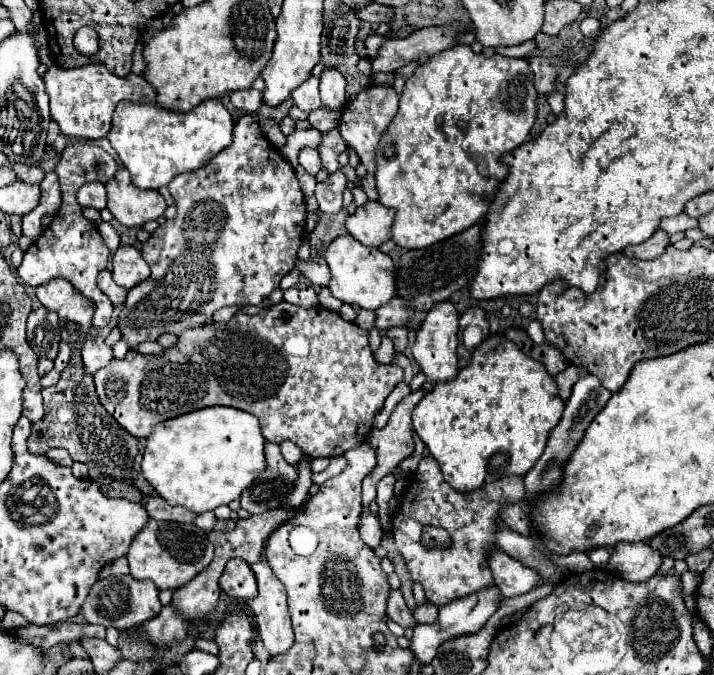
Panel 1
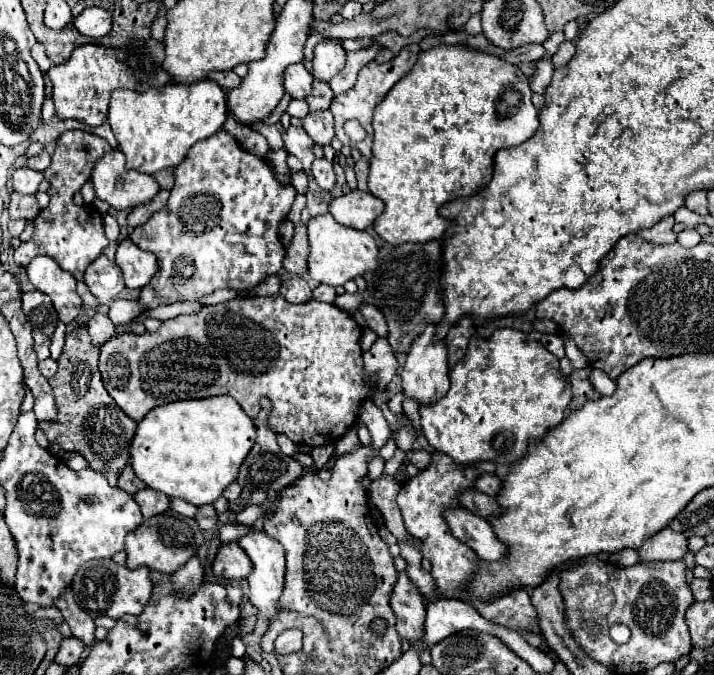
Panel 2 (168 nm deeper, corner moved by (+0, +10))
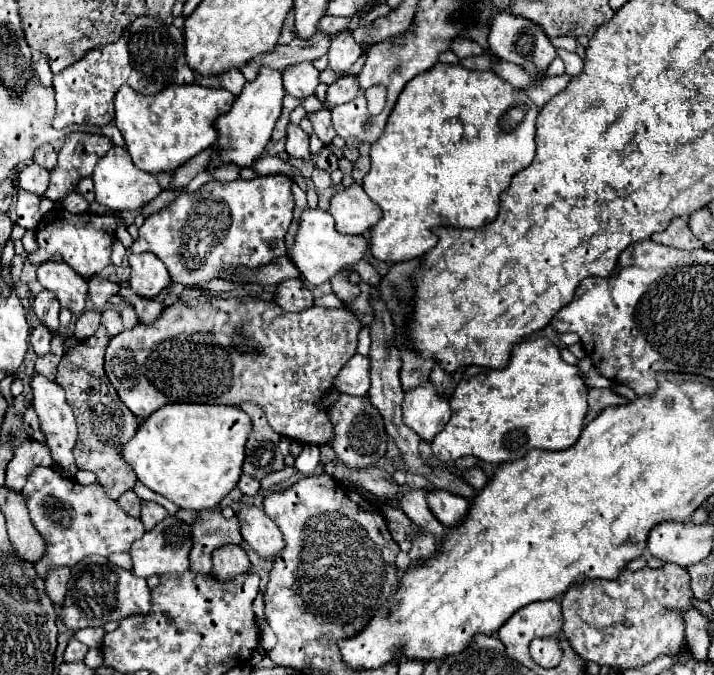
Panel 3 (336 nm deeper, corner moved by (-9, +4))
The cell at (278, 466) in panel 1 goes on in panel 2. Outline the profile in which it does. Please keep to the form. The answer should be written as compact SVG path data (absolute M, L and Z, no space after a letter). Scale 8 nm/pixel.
M262 398L260 404L260 414L254 420L254 424L258 428L258 438L256 438L256 444L250 450L246 462L240 466L238 484L242 486L242 490L248 490L248 492L254 492L254 490L262 490L262 492L282 492L284 488L292 486L304 474L304 466L294 456L286 456L286 454L280 452L280 448L276 444L276 434L266 426L266 418L268 418L268 414L271 411L270 401L267 398Z

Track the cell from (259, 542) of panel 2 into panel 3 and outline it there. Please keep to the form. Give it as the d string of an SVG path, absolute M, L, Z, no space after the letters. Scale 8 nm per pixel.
M241 506L237 510L237 518L241 522L243 540L263 560L273 560L283 548L283 536L277 524L263 512L263 508L257 506Z

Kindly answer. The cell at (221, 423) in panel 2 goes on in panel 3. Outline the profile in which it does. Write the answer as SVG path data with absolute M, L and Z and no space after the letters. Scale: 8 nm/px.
M169 404L139 422L135 436L123 444L121 456L135 470L137 480L149 490L165 496L185 510L203 510L217 506L239 482L245 458L245 442L251 434L249 416L237 406L213 404Z

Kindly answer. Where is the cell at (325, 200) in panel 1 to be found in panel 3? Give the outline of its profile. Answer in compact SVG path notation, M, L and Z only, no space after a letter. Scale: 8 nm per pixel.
M315 168L313 174L311 174L311 180L313 180L313 184L315 184L317 190L325 190L325 188L331 186L329 172L327 172L327 170L319 170L319 168Z

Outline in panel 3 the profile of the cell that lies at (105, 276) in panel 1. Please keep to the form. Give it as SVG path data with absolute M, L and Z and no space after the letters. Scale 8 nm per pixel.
M99 276L89 278L89 296L95 308L103 308L117 292L119 292L119 286L115 282L109 282Z

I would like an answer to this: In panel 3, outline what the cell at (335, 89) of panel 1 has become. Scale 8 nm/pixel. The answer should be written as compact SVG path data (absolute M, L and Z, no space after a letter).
M341 30L331 36L331 50L327 52L327 56L329 56L329 68L343 74L361 56L361 46L353 40L351 32Z

